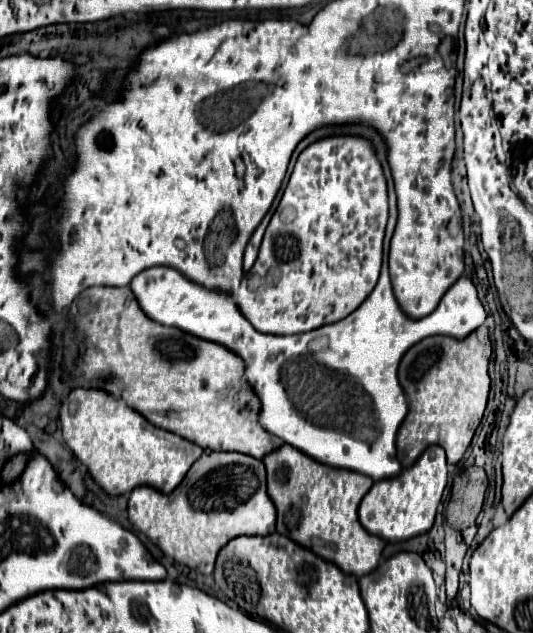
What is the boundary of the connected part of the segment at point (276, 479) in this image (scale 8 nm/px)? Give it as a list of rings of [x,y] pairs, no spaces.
[[[289,444],[265,454],[263,464],[267,468],[267,494],[277,508],[279,534],[333,562],[345,574],[365,576],[377,568],[385,542],[369,534],[357,516],[361,498],[373,486],[369,476],[325,466]]]

